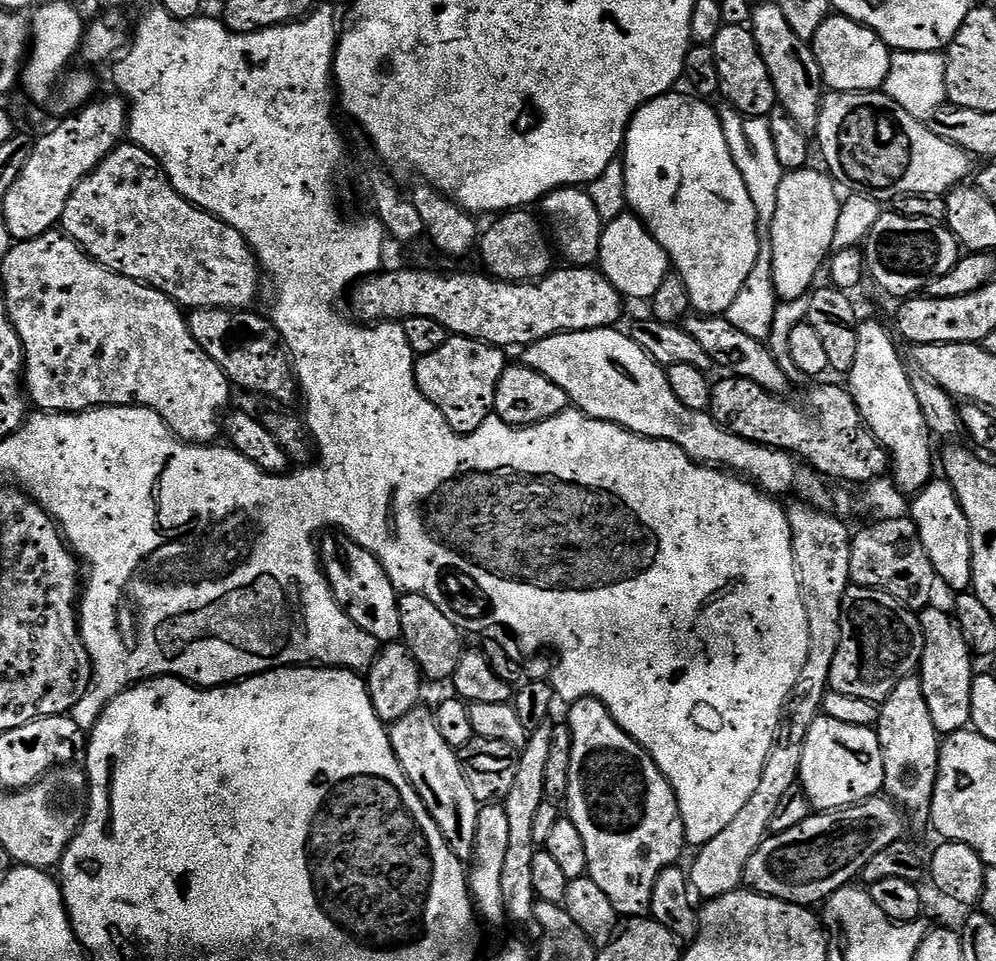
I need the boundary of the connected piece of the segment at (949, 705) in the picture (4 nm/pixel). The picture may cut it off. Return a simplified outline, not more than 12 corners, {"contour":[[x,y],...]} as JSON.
{"contour":[[919,613],[918,679],[936,731],[971,725],[978,668],[955,619]]}

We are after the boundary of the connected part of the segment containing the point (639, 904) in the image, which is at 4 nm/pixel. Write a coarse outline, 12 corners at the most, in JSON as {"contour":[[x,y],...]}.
{"contour":[[601,700],[575,701],[566,816],[624,918],[686,849],[676,791]]}

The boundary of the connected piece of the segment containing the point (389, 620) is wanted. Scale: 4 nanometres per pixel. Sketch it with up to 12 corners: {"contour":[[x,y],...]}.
{"contour":[[343,534],[319,541],[328,584],[357,629],[400,640],[398,589]]}

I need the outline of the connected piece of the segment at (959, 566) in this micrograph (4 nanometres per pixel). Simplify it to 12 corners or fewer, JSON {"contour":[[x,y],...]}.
{"contour":[[933,478],[910,519],[939,583],[972,586],[970,526],[948,481]]}

